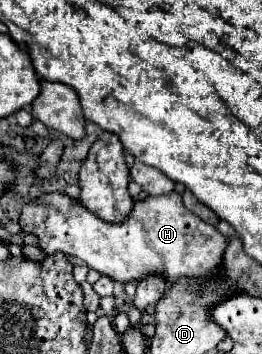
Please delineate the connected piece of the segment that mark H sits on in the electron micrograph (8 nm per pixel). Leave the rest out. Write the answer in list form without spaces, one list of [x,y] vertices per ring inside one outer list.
[[[53,192],[53,194],[39,196],[35,202],[25,204],[21,210],[19,224],[25,232],[33,232],[39,238],[39,246],[43,248],[45,254],[63,252],[67,256],[75,256],[75,258],[83,260],[89,268],[93,268],[105,276],[111,276],[119,284],[127,284],[127,282],[139,284],[147,276],[161,276],[169,282],[175,282],[181,278],[213,280],[221,274],[223,254],[229,244],[229,238],[223,236],[215,226],[203,222],[199,216],[189,212],[183,206],[183,200],[177,192],[137,200],[131,214],[123,222],[105,222],[91,210],[83,208],[83,204],[69,198],[67,194]]]

